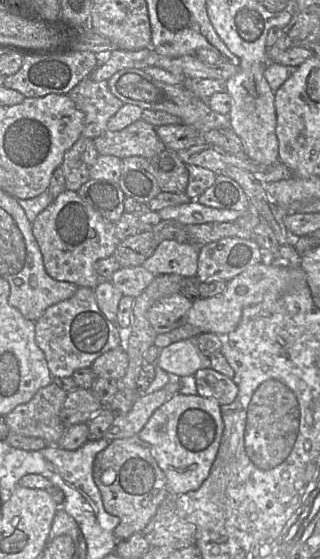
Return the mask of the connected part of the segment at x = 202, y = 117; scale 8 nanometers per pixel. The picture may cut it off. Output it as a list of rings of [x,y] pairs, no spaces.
[[[123,69],[115,73],[109,80],[108,86],[112,94],[122,104],[132,104],[142,109],[158,110],[179,117],[184,124],[195,127],[203,133],[210,130],[230,128],[230,120],[227,115],[213,111],[208,100],[203,101],[191,89],[191,80],[186,80],[183,85],[170,85],[158,81],[140,69]]]

